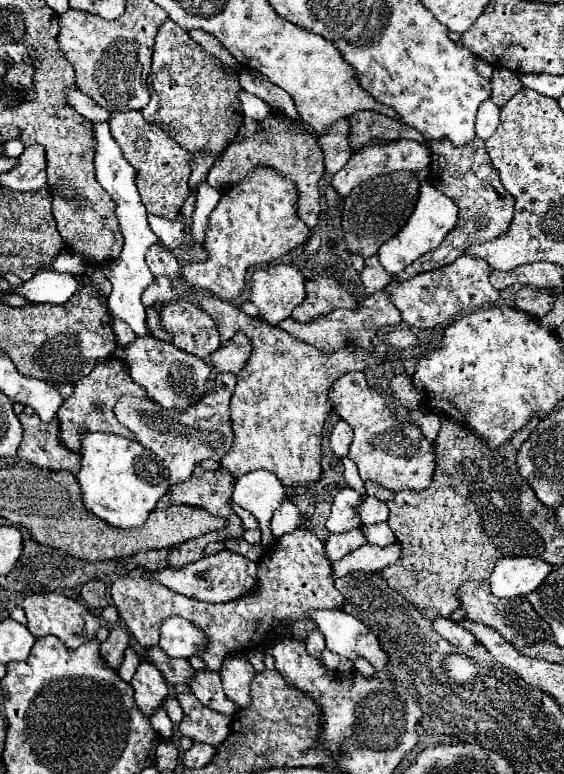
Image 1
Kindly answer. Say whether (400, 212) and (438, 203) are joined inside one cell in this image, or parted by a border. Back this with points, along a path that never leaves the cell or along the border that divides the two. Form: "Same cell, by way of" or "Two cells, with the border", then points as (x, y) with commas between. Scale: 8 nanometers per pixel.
Two cells, with the border (377, 255), (378, 250), (388, 240), (391, 240), (398, 234), (406, 225), (406, 222), (408, 222), (414, 208), (417, 207), (421, 182)

